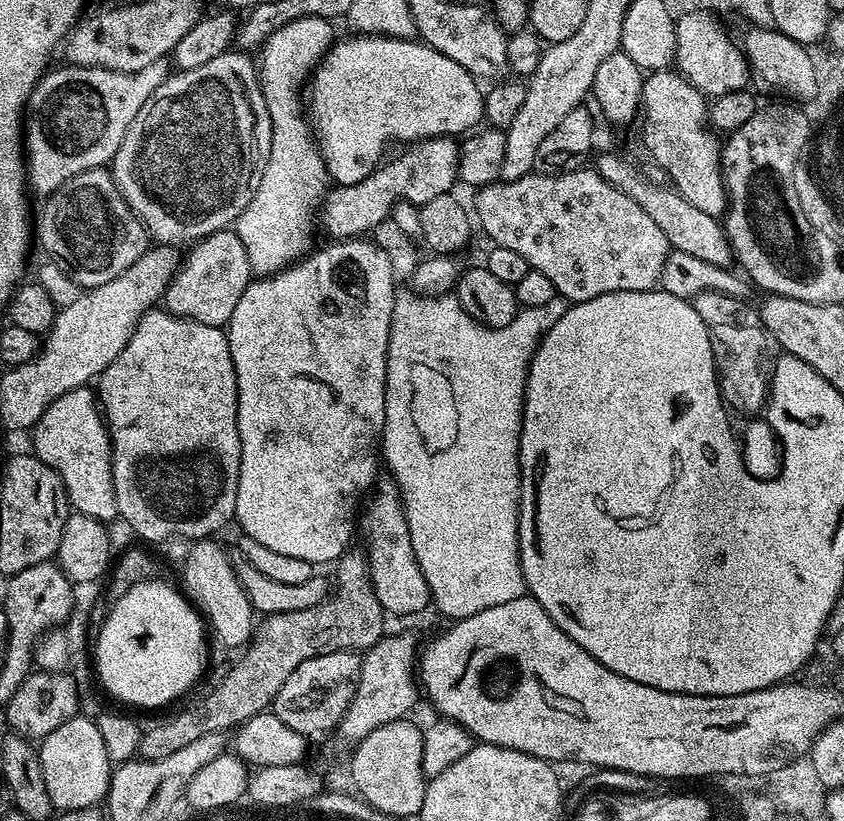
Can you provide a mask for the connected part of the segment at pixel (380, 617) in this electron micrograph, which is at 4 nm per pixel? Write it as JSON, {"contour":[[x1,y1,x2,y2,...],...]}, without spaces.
{"contour":[[349,550,340,557,338,567,340,567,340,585,337,588,335,585,328,599,323,600,318,606,310,606,310,610,294,610,294,614,264,616,261,624,259,621,255,625,255,639,243,649,244,657,240,661,237,659,229,667,228,672,215,681,216,685,213,686,212,693,201,704,196,704,193,708,170,717,169,720,158,721,153,728,143,729,138,749,139,755,146,760,166,758,166,754,174,754,174,750,182,750,182,746,194,742,194,738,202,738,211,732,227,733,229,730,235,730,271,705,276,699,278,690,286,686,286,678,290,678,290,674,294,674,294,670,298,670,302,662,321,656,323,652,359,653,361,650,373,648,386,634,386,628,384,628,386,613,374,594,372,581,368,579,368,565,365,557,361,553,359,556,355,550]]}

